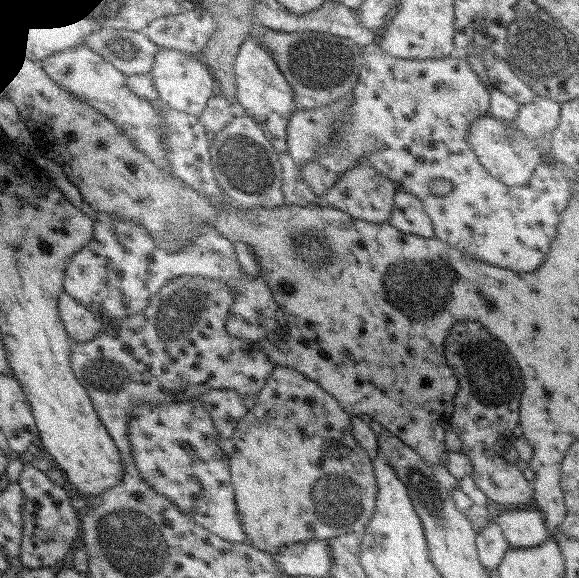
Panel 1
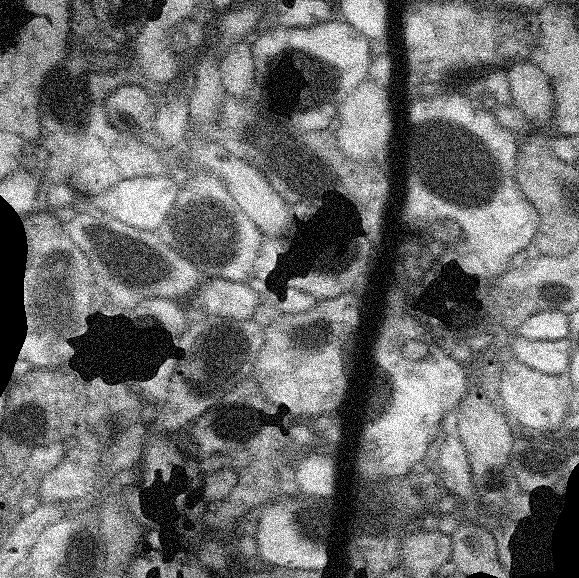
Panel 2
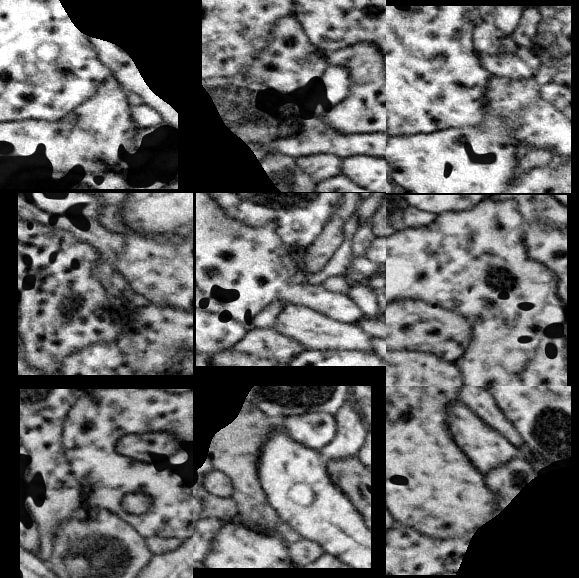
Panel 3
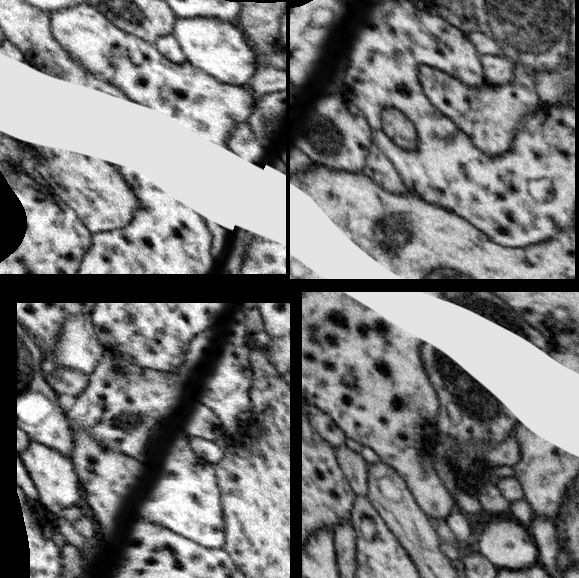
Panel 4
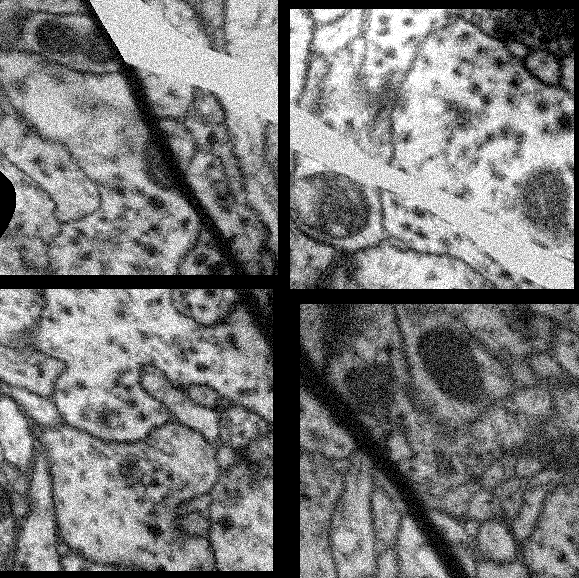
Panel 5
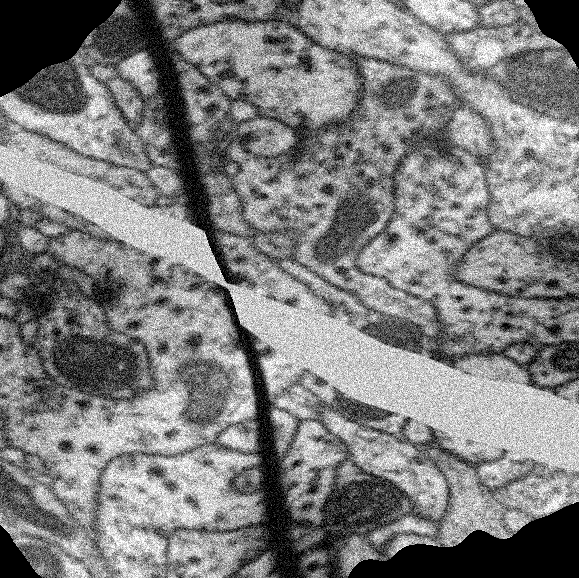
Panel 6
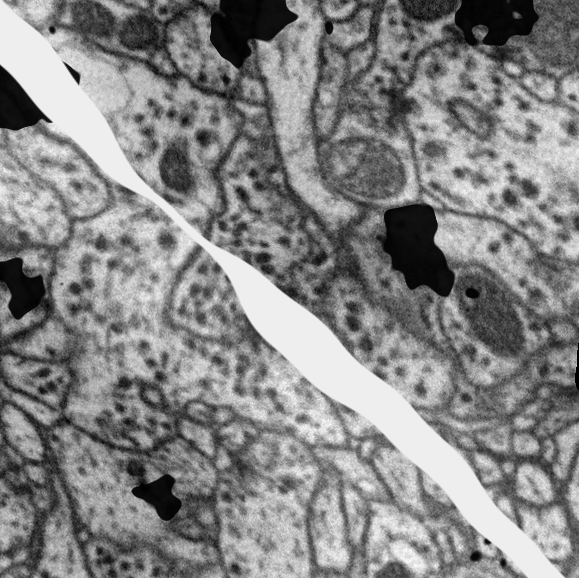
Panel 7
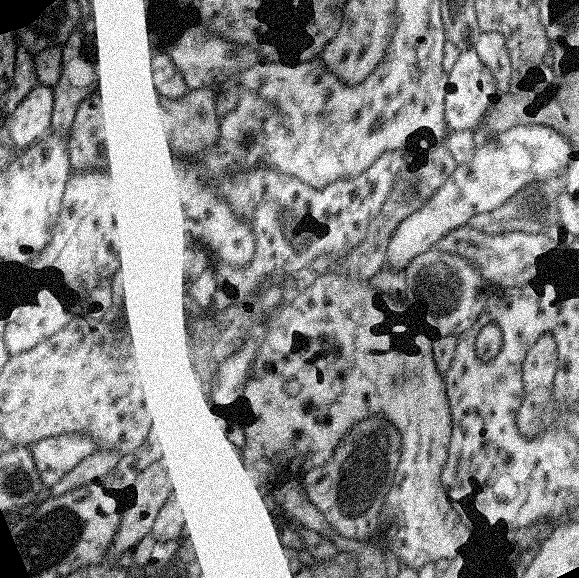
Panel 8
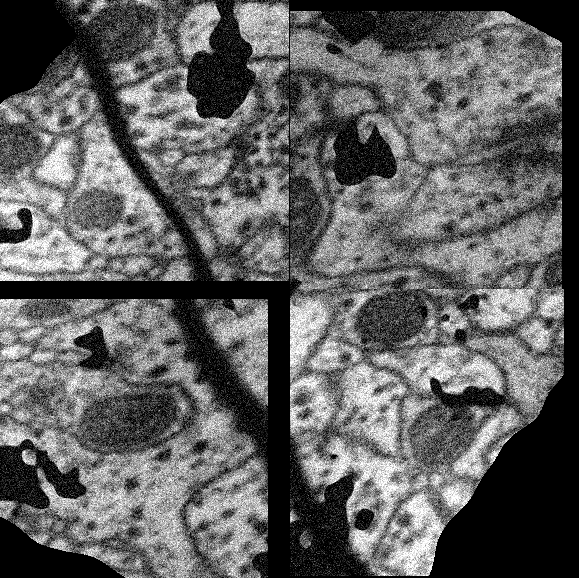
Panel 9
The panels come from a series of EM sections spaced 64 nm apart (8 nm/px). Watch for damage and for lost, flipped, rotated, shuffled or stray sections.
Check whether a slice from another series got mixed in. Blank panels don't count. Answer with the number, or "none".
2

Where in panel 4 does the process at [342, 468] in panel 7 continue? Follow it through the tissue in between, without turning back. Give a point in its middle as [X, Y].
[352, 464]

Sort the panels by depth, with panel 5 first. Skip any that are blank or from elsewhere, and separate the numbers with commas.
5, 7, 3, 8, 4, 6, 9, 1

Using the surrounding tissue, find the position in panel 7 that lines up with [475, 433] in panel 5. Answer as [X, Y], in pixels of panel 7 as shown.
[511, 372]

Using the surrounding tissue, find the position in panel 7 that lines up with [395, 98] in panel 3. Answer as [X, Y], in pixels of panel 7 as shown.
[95, 396]

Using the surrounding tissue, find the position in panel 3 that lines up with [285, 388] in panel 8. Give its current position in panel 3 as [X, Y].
[211, 279]

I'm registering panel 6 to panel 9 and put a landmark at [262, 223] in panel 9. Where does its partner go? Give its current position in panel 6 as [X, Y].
[291, 213]

